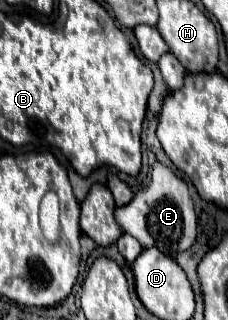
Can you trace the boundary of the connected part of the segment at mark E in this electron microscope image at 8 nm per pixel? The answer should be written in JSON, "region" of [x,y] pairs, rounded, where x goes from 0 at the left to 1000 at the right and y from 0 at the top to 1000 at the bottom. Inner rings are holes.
{"region":[[[706,509],[671,516],[671,559],[654,584],[618,591],[557,647],[504,653],[504,684],[539,728],[610,747],[627,772],[689,772],[750,803],[785,784],[829,778],[864,741],[864,672],[829,616],[820,572]]]}

